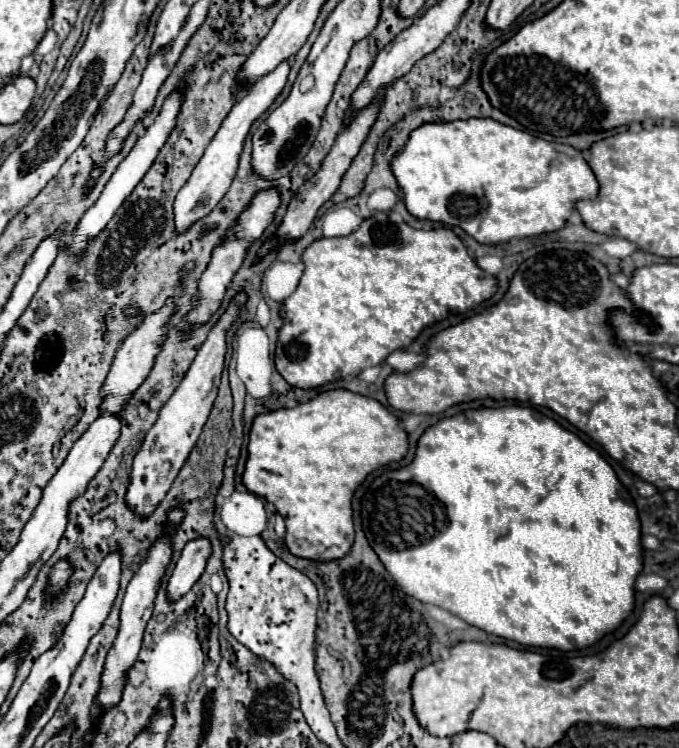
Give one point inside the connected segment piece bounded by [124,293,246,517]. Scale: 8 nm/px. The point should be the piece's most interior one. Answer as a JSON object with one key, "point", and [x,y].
{"point":[167,445]}

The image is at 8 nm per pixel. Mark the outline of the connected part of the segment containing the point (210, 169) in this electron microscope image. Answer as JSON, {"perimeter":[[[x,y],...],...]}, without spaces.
{"perimeter":[[[282,61],[272,73],[266,73],[264,77],[260,77],[260,81],[254,81],[244,95],[234,103],[234,107],[230,109],[228,117],[222,121],[220,129],[216,131],[214,139],[210,141],[208,149],[204,151],[204,157],[200,159],[200,163],[196,165],[192,177],[188,179],[188,183],[180,189],[176,201],[174,201],[174,215],[176,215],[176,231],[186,231],[194,221],[206,217],[216,203],[224,197],[224,193],[228,191],[236,169],[238,169],[238,159],[244,147],[244,141],[250,133],[250,127],[258,121],[258,117],[262,113],[268,111],[268,107],[276,101],[276,97],[282,93],[286,81],[288,81],[288,73],[290,73],[290,63]]]}

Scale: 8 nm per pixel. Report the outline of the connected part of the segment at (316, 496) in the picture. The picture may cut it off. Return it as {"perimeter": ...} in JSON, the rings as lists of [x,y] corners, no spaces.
{"perimeter":[[[332,389],[332,391],[324,391],[318,393],[314,399],[300,403],[292,409],[276,409],[276,411],[268,411],[262,415],[256,415],[252,421],[252,429],[250,429],[250,441],[248,441],[248,459],[246,459],[246,469],[242,473],[242,483],[246,485],[248,491],[264,497],[266,501],[274,503],[276,511],[284,517],[286,523],[286,547],[290,549],[292,555],[296,557],[304,557],[304,559],[312,559],[312,561],[332,561],[332,559],[340,559],[344,557],[354,541],[354,525],[352,525],[352,493],[354,489],[364,481],[364,477],[376,469],[376,465],[386,465],[386,463],[394,463],[400,461],[404,455],[408,453],[408,437],[406,431],[398,425],[398,419],[386,411],[386,407],[382,407],[376,399],[346,391],[346,389]]]}

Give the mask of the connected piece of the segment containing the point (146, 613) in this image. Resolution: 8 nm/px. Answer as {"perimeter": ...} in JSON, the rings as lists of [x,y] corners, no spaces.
{"perimeter":[[[160,539],[152,545],[152,549],[148,551],[146,559],[142,561],[140,569],[136,571],[136,575],[132,577],[126,595],[124,595],[124,603],[122,603],[122,611],[120,611],[120,631],[112,643],[112,649],[108,651],[102,675],[100,675],[100,691],[94,697],[94,703],[98,707],[98,715],[104,715],[110,707],[116,707],[122,699],[122,689],[126,685],[126,675],[132,669],[132,665],[136,663],[136,657],[140,653],[140,645],[142,645],[142,637],[144,637],[144,627],[152,615],[154,609],[154,597],[156,591],[160,587],[160,579],[170,563],[172,557],[172,549],[170,543],[166,539]]]}

